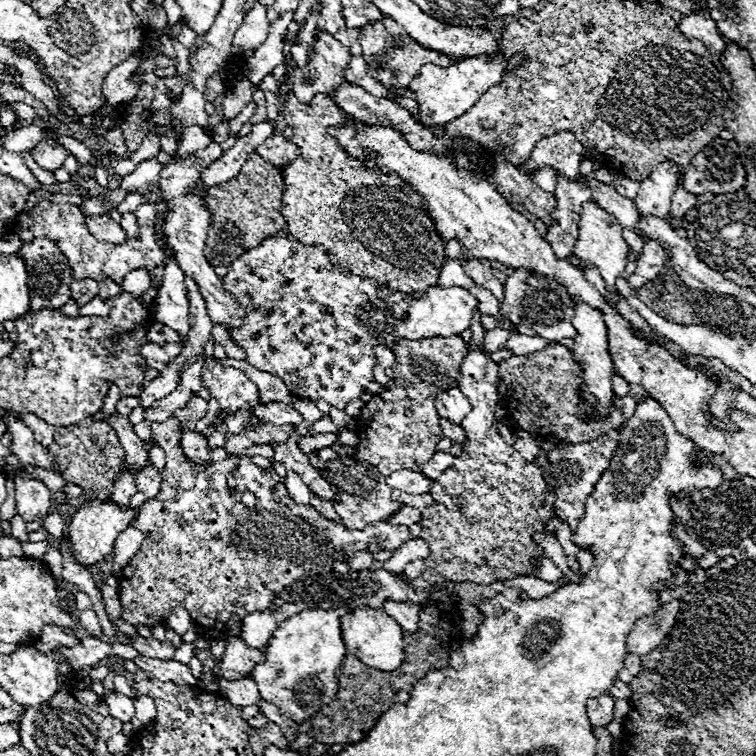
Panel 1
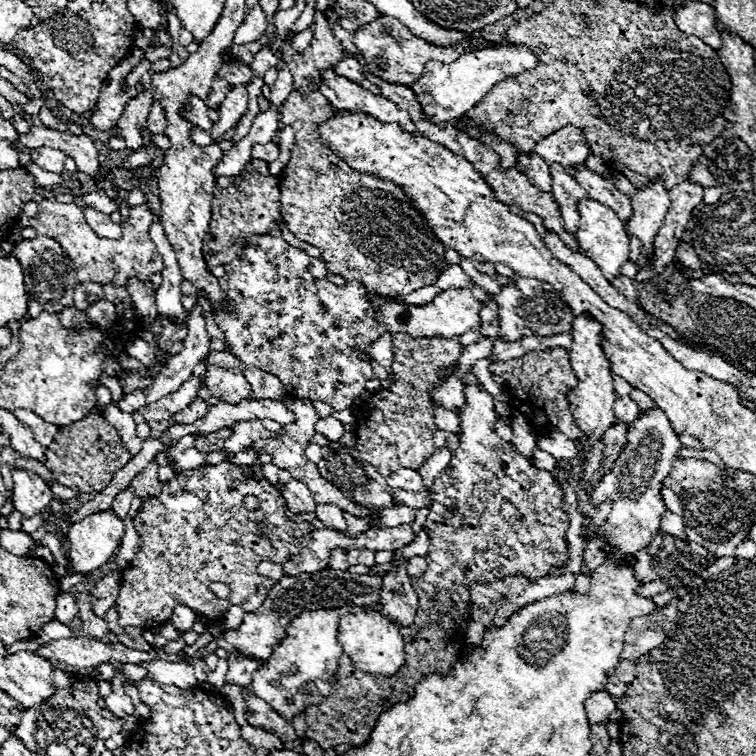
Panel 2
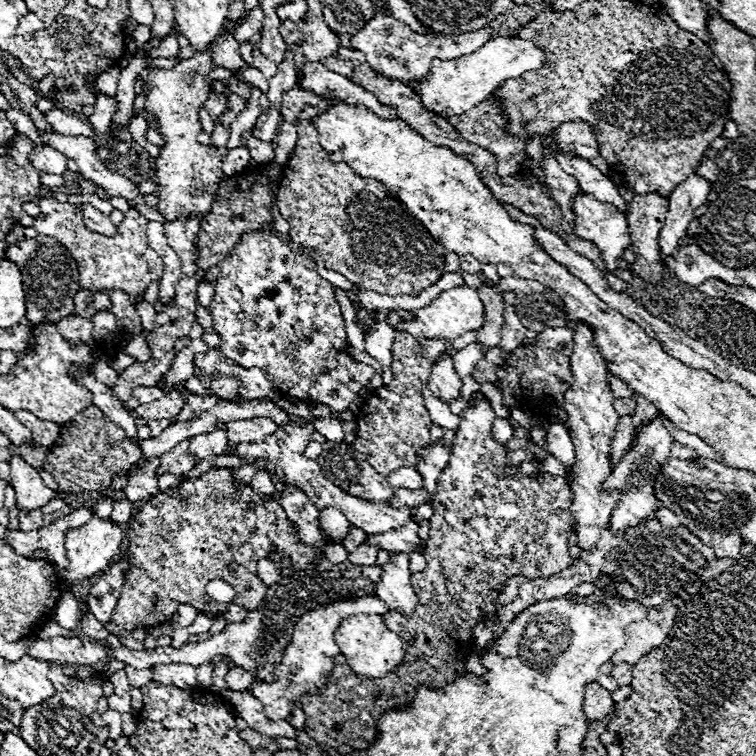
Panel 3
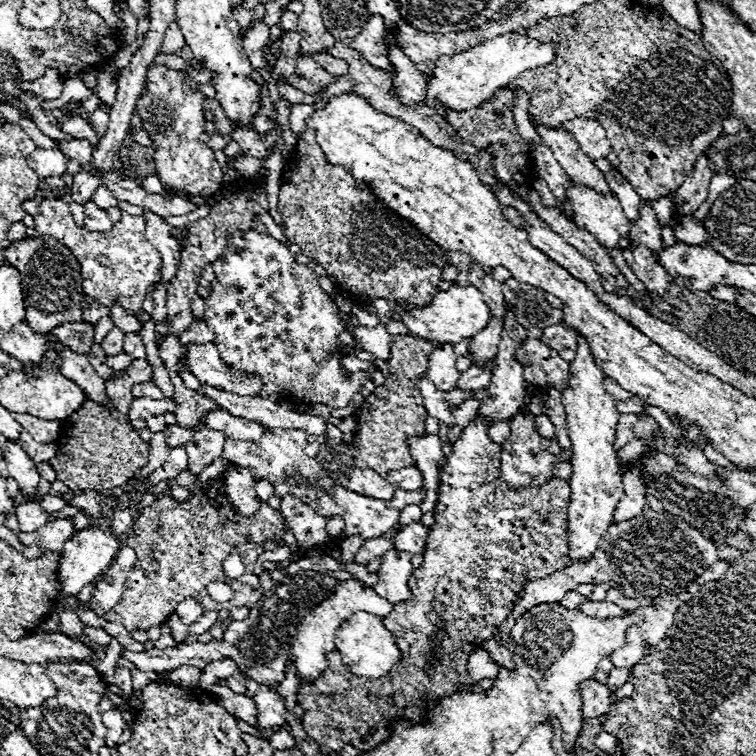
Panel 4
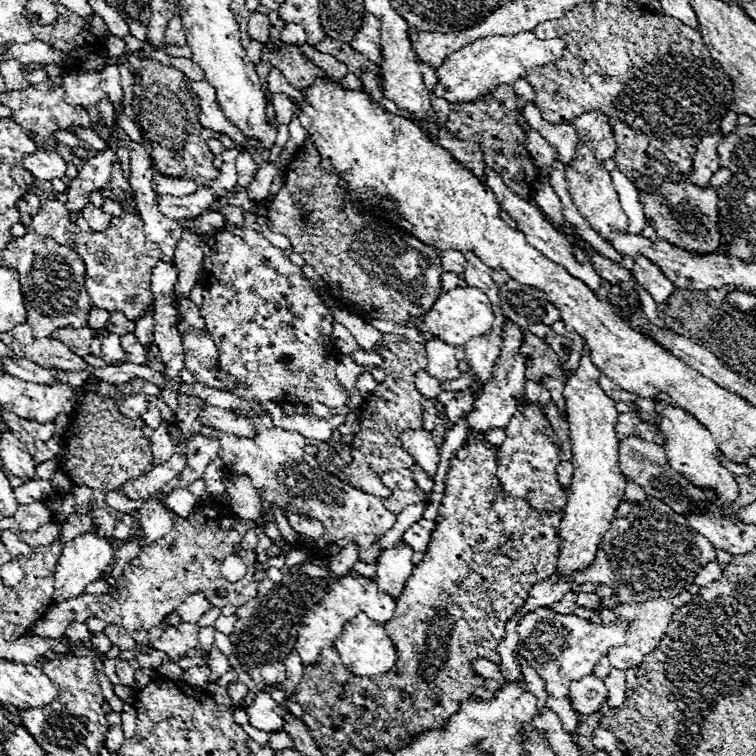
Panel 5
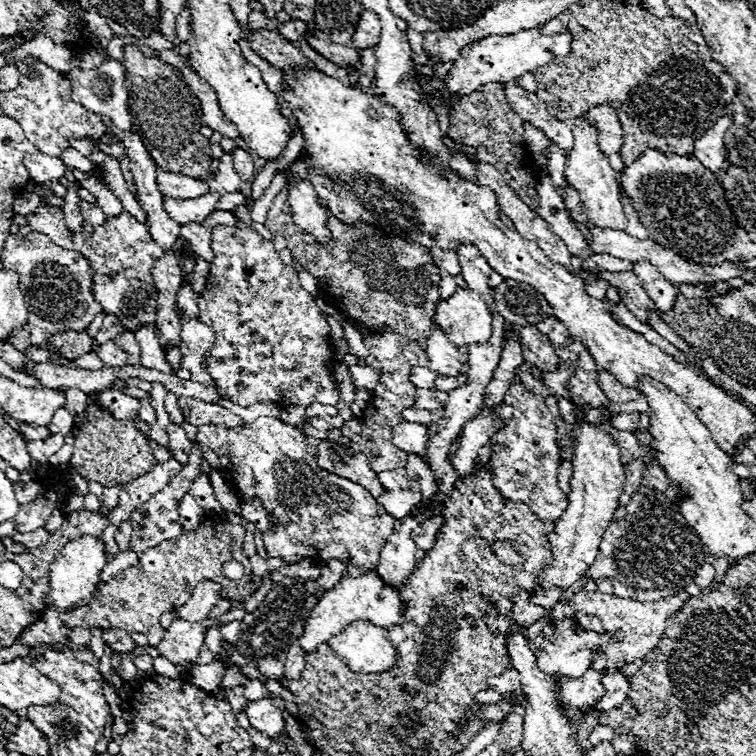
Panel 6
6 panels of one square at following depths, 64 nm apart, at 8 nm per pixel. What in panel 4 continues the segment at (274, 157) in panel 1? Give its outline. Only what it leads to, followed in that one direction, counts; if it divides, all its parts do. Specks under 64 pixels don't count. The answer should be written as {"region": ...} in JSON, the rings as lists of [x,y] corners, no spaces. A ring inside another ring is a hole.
{"region":[[[234,130],[232,140],[236,140],[242,146],[242,152],[246,156],[254,156],[254,158],[264,158],[270,154],[270,150],[264,146],[260,134],[256,132],[246,132],[246,130]]]}

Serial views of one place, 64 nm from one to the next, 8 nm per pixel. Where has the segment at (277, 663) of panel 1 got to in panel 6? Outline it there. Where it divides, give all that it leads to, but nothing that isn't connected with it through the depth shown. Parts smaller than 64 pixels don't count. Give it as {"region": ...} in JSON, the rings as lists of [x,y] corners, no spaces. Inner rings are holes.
{"region":[[[366,572],[362,576],[344,576],[340,582],[328,590],[320,602],[310,612],[310,618],[304,624],[304,632],[300,636],[300,646],[310,654],[318,644],[328,642],[332,636],[342,632],[354,620],[370,620],[380,628],[390,628],[394,624],[404,622],[404,602],[400,600],[400,590],[386,586],[376,572]],[[268,698],[250,702],[246,706],[246,716],[248,716],[252,728],[260,730],[268,738],[278,738],[282,734],[284,718],[278,720],[278,716],[282,716],[282,710],[278,710]]]}

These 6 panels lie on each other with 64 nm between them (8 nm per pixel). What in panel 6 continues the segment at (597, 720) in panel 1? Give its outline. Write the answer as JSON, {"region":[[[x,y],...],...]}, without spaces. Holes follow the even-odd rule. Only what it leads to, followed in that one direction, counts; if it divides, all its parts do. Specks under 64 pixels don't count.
{"region":[[[588,668],[580,678],[558,678],[556,680],[558,698],[564,704],[586,710],[594,700],[598,700],[606,690],[600,684],[600,672]]]}

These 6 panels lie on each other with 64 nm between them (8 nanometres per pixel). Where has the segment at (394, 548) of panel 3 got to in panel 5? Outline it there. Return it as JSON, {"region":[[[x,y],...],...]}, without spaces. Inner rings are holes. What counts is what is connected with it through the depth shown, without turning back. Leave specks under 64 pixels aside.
{"region":[[[422,518],[420,522],[412,524],[404,532],[402,540],[406,540],[406,544],[410,544],[416,552],[424,552],[428,548],[428,544],[430,544],[430,536],[432,536],[434,528],[436,528],[436,522],[434,520],[424,520]]]}

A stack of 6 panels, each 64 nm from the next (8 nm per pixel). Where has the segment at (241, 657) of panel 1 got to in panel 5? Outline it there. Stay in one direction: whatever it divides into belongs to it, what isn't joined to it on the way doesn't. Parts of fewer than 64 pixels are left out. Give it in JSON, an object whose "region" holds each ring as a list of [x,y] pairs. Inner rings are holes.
{"region":[[[230,682],[230,684],[228,684],[228,696],[230,696],[230,700],[232,700],[236,706],[244,700],[246,692],[248,692],[248,688],[246,688],[242,682]]]}

